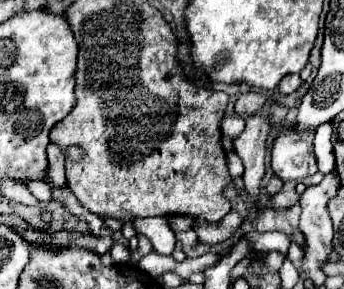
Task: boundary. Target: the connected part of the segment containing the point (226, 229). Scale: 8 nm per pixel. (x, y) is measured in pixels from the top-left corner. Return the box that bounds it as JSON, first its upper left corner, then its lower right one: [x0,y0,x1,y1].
[195,210,245,244]

